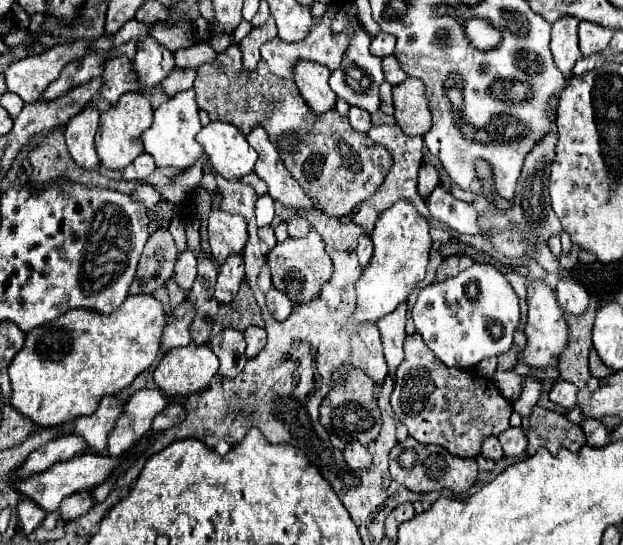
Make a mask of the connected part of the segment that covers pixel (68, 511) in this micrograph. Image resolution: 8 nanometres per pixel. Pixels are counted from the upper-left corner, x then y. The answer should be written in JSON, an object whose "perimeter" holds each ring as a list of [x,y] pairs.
{"perimeter":[[[83,491],[83,493],[75,493],[75,495],[69,495],[61,501],[59,505],[59,521],[63,523],[69,523],[69,521],[75,521],[77,517],[85,515],[91,507],[93,507],[93,499],[89,495],[89,491]]]}

